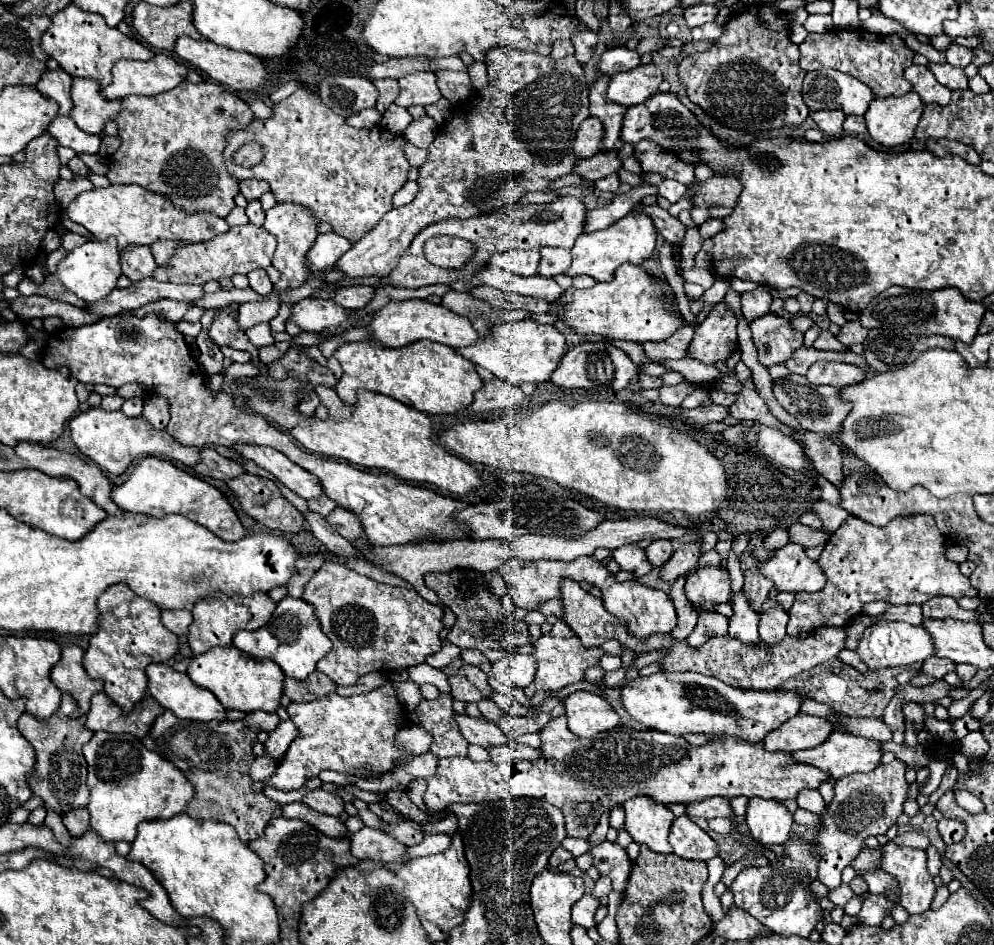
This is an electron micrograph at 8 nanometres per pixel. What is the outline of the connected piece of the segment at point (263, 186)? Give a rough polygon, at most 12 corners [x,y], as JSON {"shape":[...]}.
{"shape":[[247,180],[239,190],[247,202],[259,200],[269,192],[269,184],[263,180]]}

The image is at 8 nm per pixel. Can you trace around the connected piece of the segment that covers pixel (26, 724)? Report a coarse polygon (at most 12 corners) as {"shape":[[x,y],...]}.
{"shape":[[63,692],[59,710],[17,722],[33,744],[31,790],[65,814],[87,806],[81,748],[93,732]]}

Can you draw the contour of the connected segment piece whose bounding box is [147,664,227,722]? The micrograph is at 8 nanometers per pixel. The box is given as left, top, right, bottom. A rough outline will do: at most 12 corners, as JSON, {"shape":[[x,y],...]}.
{"shape":[[149,664],[151,696],[181,720],[225,722],[215,694]]}

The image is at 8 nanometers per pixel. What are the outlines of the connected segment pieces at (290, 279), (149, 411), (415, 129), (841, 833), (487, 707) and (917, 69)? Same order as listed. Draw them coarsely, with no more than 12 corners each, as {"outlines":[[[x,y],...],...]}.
{"outlines":[[[275,204],[263,228],[277,238],[277,292],[309,274],[305,254],[319,220],[307,208]],[[149,394],[141,414],[155,430],[169,424],[167,400]],[[427,114],[413,120],[405,138],[427,148],[437,134],[437,122]],[[905,764],[835,782],[813,846],[819,882],[841,884],[865,838],[903,812]],[[481,700],[481,714],[491,722],[503,718],[501,712],[491,700]],[[909,66],[905,78],[925,104],[949,104],[941,86],[929,66]]]}

